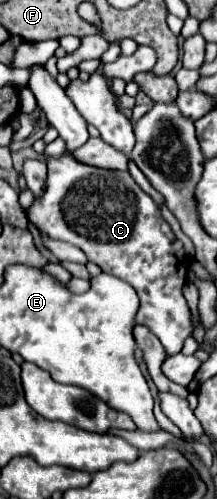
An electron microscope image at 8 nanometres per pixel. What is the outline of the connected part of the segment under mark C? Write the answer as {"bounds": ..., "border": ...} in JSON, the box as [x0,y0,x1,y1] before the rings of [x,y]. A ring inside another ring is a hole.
{"bounds":[27,153,191,355],"border":[[[65,153],[61,157],[47,157],[47,179],[45,193],[35,197],[27,209],[27,219],[41,233],[51,239],[71,243],[79,247],[91,263],[97,263],[105,273],[127,281],[139,295],[141,307],[137,311],[137,323],[145,325],[165,347],[167,355],[181,351],[183,341],[191,335],[191,315],[183,297],[183,285],[187,281],[187,259],[181,241],[173,235],[171,227],[163,221],[157,203],[143,193],[127,171],[101,169],[77,161]]]}

